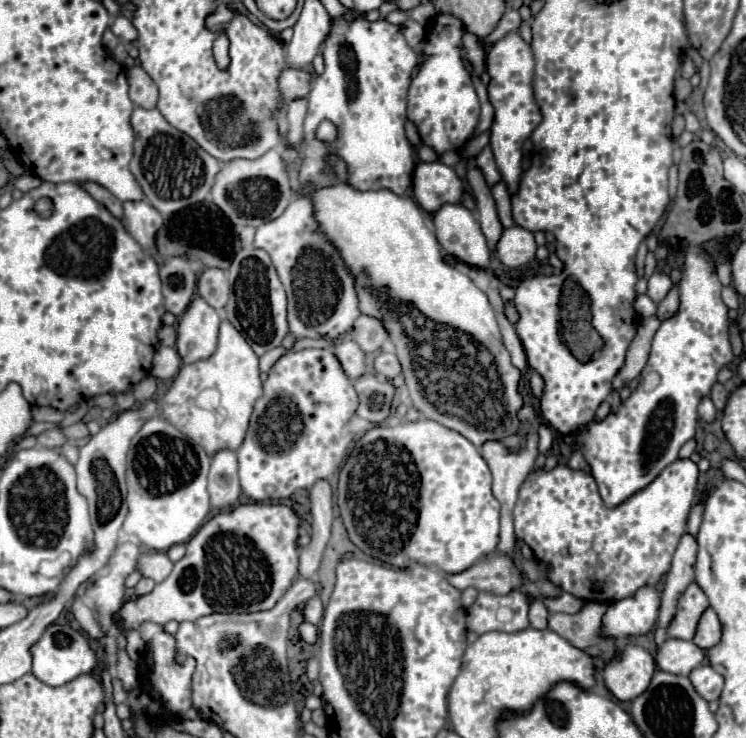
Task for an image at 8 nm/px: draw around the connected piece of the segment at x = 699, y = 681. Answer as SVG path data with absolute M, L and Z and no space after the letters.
M708 664L694 668L690 672L690 682L696 688L696 692L708 702L718 700L722 694L722 688L724 688L724 678Z

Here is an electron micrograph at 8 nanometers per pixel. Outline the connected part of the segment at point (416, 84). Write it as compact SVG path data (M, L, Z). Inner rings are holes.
M436 14L426 24L426 60L410 84L408 118L416 124L422 142L442 156L450 150L462 150L462 146L474 136L480 120L480 102L470 74L460 60L460 38L464 34L464 26L462 22L456 22L456 18L454 22L438 22L438 18L446 18L446 14Z

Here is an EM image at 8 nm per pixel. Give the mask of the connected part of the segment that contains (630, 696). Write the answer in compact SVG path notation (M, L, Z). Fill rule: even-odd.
M626 646L620 660L612 660L604 666L602 678L606 688L618 700L634 700L642 694L656 672L656 660L642 646Z

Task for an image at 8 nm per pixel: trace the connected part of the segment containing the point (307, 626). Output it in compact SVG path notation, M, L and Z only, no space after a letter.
M302 622L300 624L300 636L302 636L304 642L316 644L318 642L318 628L314 624L310 624L310 622Z

